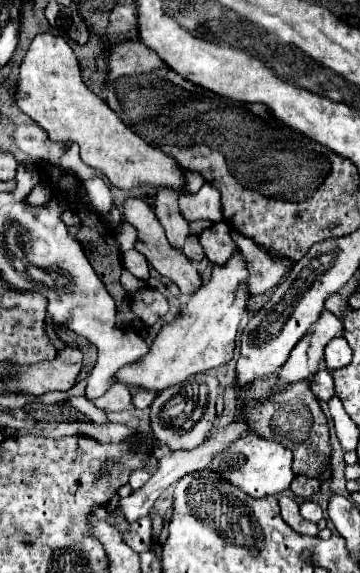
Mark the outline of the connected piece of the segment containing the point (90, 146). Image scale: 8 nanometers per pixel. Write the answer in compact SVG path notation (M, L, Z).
M50 33L34 37L20 65L16 103L22 113L26 113L38 127L48 133L50 141L76 141L82 161L92 165L92 169L98 169L114 187L128 189L136 187L138 183L146 183L154 187L166 185L182 189L184 177L178 163L144 143L98 95L94 95L84 85L78 61L66 37Z

